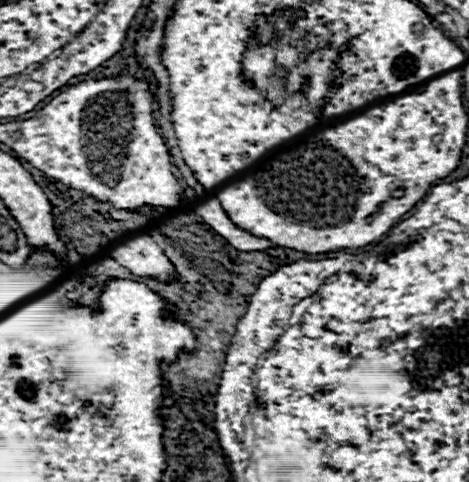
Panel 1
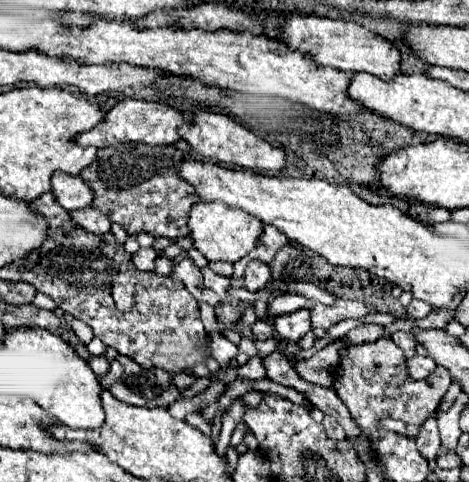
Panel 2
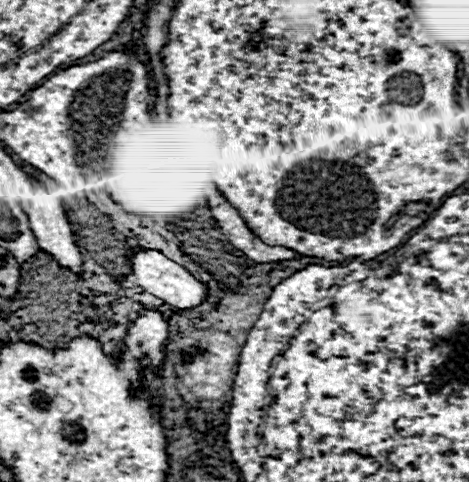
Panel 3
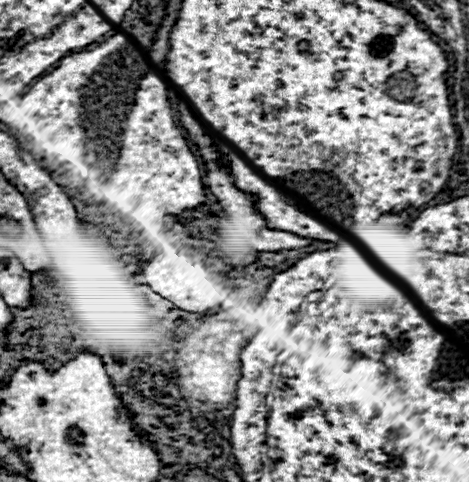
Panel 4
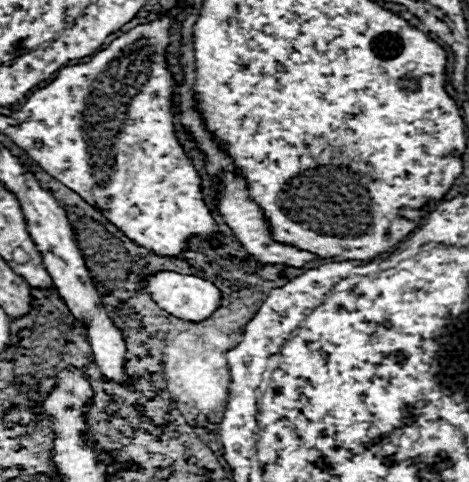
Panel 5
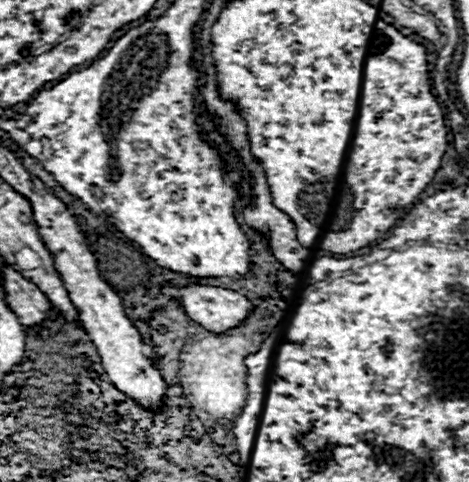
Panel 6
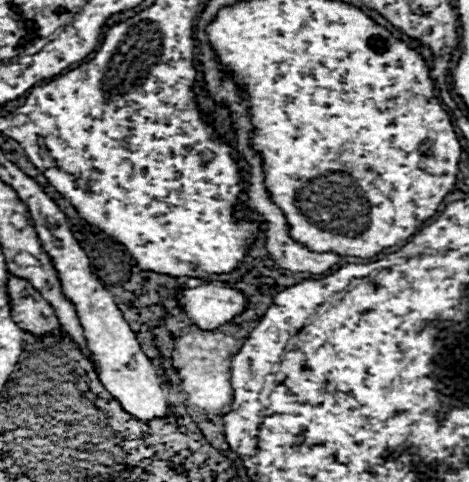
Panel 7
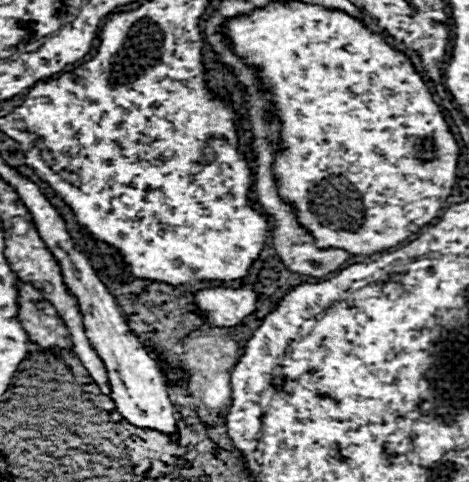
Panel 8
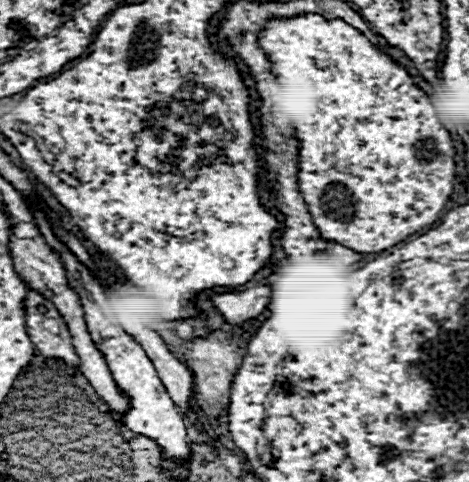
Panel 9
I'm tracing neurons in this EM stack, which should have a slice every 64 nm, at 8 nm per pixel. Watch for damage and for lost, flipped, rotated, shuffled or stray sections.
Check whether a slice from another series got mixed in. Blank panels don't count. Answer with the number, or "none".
2

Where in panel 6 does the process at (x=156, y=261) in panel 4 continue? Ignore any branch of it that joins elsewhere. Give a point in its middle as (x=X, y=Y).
(x=217, y=309)

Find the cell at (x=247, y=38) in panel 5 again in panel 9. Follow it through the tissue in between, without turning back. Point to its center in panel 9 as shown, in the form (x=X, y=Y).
(x=375, y=165)

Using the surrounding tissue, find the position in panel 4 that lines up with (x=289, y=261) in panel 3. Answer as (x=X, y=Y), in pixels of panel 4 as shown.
(x=287, y=249)

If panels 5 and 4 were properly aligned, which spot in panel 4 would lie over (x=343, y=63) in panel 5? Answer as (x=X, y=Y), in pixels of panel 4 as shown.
(x=333, y=64)

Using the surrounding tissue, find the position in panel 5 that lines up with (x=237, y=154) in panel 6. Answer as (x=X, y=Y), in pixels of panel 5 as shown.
(x=224, y=150)

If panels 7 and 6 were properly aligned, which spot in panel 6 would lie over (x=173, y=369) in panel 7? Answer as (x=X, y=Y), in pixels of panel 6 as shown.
(x=188, y=374)

